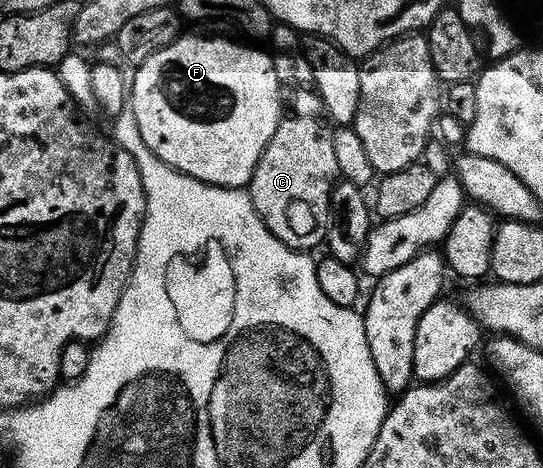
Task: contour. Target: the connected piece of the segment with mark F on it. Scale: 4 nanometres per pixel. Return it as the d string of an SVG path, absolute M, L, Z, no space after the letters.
M188 34L178 37L174 44L162 48L162 52L154 52L141 66L135 67L130 78L130 108L134 112L134 120L138 124L138 132L142 136L142 144L158 156L170 168L174 168L178 173L185 174L191 178L197 178L199 182L205 182L211 186L234 186L237 188L247 187L254 176L254 168L266 148L270 144L270 136L278 128L282 111L280 111L280 93L282 87L278 76L274 72L271 53L267 49L259 50L259 45L249 44L247 41L235 42L232 38L223 38L220 34Z

